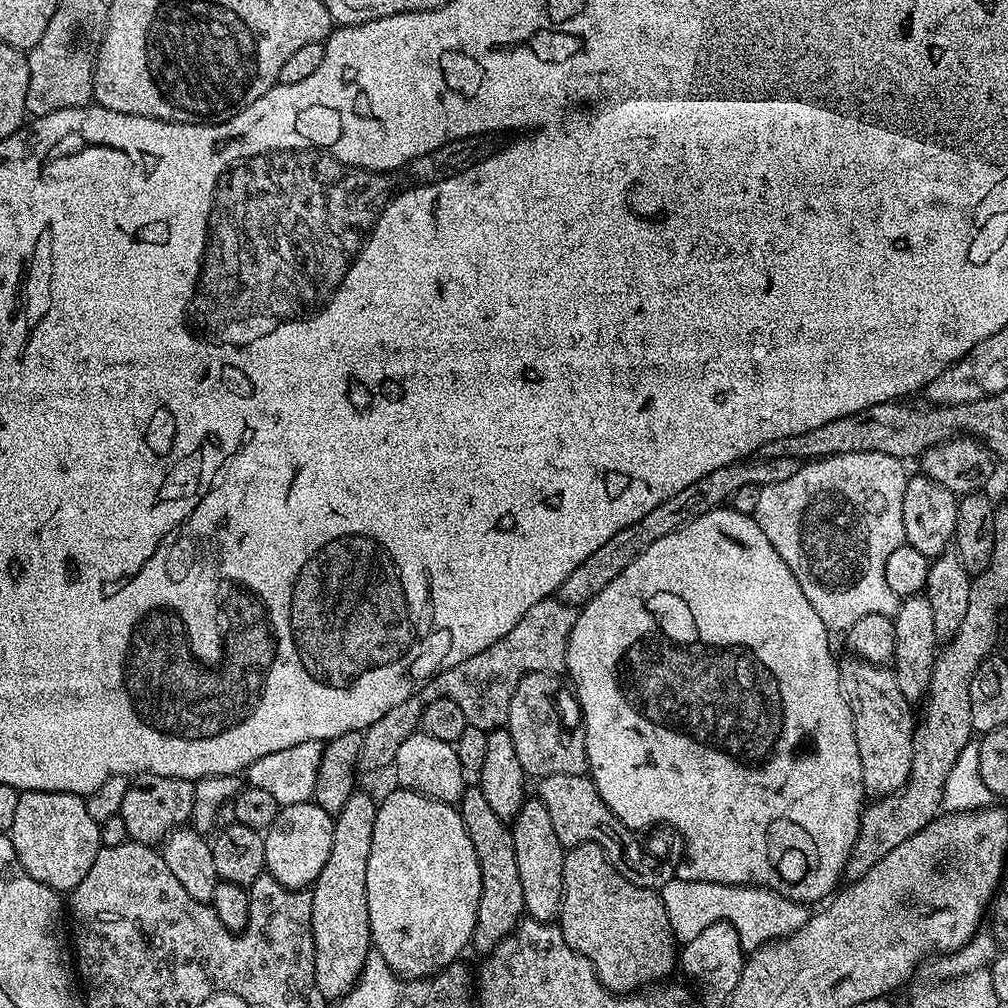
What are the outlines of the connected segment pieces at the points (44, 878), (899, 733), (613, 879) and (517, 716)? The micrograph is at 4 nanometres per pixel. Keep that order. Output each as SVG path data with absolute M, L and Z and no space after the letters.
M20 792L10 835L14 850L18 854L18 862L22 862L26 874L61 894L71 893L78 886L78 882L86 878L102 847L100 826L94 822L94 818L90 818L85 797L69 792Z
M848 654L845 660L843 657L839 666L844 697L852 708L865 793L876 798L899 793L912 769L914 712L912 716L909 701L898 688L896 673L891 667L871 664L855 654Z
M579 844L564 853L564 897L558 927L572 949L594 966L602 986L617 994L639 993L667 981L671 977L668 975L677 971L678 941L670 930L670 918L666 918L666 906L659 891L639 888L634 886L634 882L622 878L618 869L609 862L604 849L597 844Z
M535 672L526 674L522 682L518 682L518 690L514 690L514 698L510 698L510 710L508 711L507 729L510 738L514 738L514 751L518 754L518 762L522 762L522 770L529 777L543 778L550 774L574 774L585 775L588 771L588 759L586 758L586 742L584 741L584 717L580 714L580 703L576 700L576 693L567 683L560 681L561 677L555 672Z

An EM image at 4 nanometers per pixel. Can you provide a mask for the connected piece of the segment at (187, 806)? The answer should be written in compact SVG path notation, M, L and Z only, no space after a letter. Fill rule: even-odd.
M143 772L129 783L126 794L122 797L120 817L122 822L126 822L129 841L160 846L175 828L185 827L191 821L193 806L193 781Z

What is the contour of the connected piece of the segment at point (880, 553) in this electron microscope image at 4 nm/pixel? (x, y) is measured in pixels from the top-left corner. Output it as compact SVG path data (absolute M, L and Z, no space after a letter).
M851 452L801 463L798 474L793 474L791 478L785 478L783 482L774 482L774 486L760 489L754 519L758 522L758 526L762 526L762 534L766 534L766 538L770 538L770 542L774 542L774 550L778 550L778 554L782 554L782 562L786 562L786 566L790 566L794 578L798 578L798 586L802 586L802 594L806 594L810 606L814 606L818 618L822 618L822 622L833 633L843 633L850 626L854 626L854 622L858 622L858 618L866 618L866 614L886 614L895 617L896 611L900 609L902 597L894 594L894 590L890 590L890 585L886 582L886 558L890 558L890 554L894 554L894 550L898 550L898 546L906 543L902 526L902 498L906 494L910 472L909 469L904 468L907 468L905 461L900 460L897 456L881 452Z

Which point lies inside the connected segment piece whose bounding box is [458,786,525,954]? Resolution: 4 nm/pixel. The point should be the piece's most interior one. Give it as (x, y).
(500, 906)

